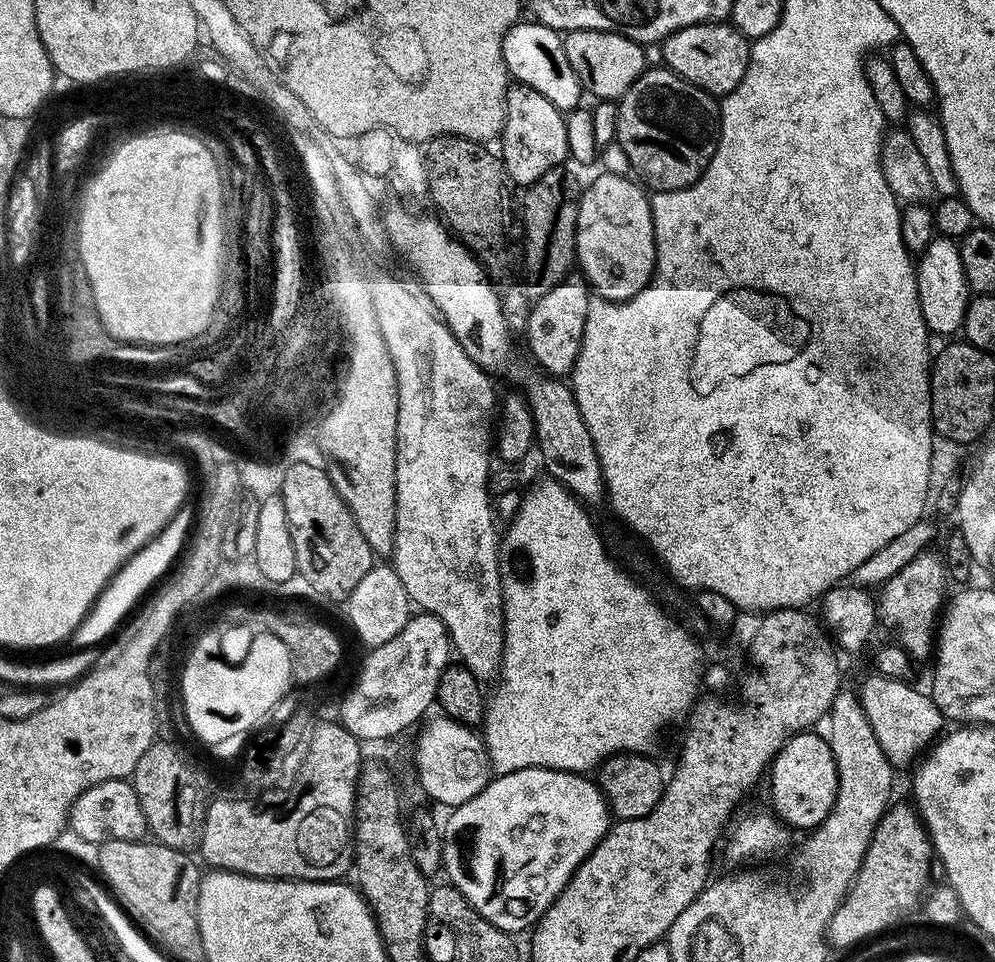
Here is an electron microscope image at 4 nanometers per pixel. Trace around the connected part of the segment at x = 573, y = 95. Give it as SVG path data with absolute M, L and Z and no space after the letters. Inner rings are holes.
M517 22L502 42L502 54L509 77L538 90L538 94L550 98L550 102L554 102L554 106L565 114L581 107L582 89L574 70L570 70L570 62L566 62L566 50L561 33L539 22L524 23Z

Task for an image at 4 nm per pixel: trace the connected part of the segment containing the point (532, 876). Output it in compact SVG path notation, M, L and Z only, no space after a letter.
M523 768L513 772L505 772L489 780L488 784L478 795L470 801L462 803L449 814L444 822L444 867L448 872L450 884L468 899L470 906L489 920L494 926L509 934L517 934L525 928L531 929L542 914L556 900L559 892L568 885L570 878L575 874L576 867L594 851L598 842L608 833L610 827L610 811L608 801L600 790L595 779L578 772L563 772L553 768Z

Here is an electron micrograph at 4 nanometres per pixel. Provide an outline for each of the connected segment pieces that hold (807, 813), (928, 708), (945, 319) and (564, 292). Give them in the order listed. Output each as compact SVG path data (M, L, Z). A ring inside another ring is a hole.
M805 730L789 736L773 758L766 776L766 784L767 780L768 788L772 791L771 811L789 829L816 828L823 824L830 814L838 794L838 766L832 747L816 730Z
M879 674L871 675L858 688L858 699L874 730L874 738L878 738L878 746L882 746L893 769L900 770L908 763L911 765L921 753L932 747L941 735L946 720L927 691L919 692L918 689L911 688L911 683L903 680Z
M937 235L926 246L926 250L919 253L916 264L916 285L920 295L920 308L924 311L924 321L929 333L940 336L948 336L951 332L959 333L964 327L964 315L966 306L970 299L970 289L966 282L966 274L962 270L962 258L960 257L960 246L955 239L948 239L946 236Z
M579 275L565 277L559 284L553 285L535 300L536 304L526 320L526 338L533 358L547 375L557 378L571 373L580 353L581 338L584 336L586 314L592 301L587 281Z

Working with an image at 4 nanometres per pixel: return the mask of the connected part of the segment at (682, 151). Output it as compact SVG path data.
M645 67L634 86L620 97L615 143L626 150L632 172L652 192L673 192L698 182L710 158L714 158L720 137L720 106L717 97L684 80L671 68L659 67Z

